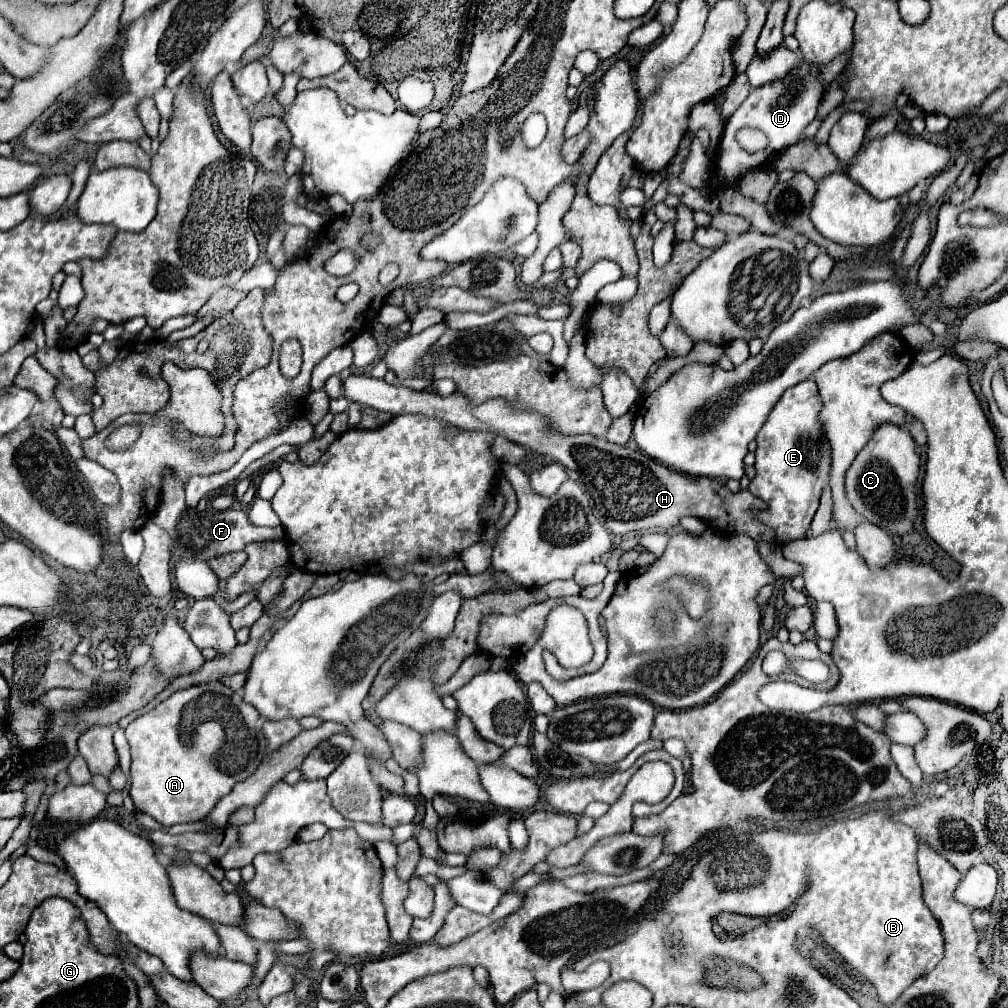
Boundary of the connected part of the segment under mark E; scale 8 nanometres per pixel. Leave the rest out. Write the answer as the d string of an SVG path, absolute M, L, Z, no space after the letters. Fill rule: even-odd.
M806 379L794 387L790 387L780 401L774 405L774 409L770 411L768 421L764 423L764 427L760 429L760 433L756 435L756 477L750 481L750 493L760 497L762 501L768 503L768 509L760 513L758 521L762 521L764 525L768 525L770 529L776 531L776 537L784 537L784 541L794 541L794 539L802 539L808 529L810 529L810 521L818 509L818 501L822 495L822 489L828 485L828 477L830 477L830 469L832 469L832 449L828 439L824 437L822 431L822 423L818 419L822 411L822 401L818 395L818 387L814 379Z

